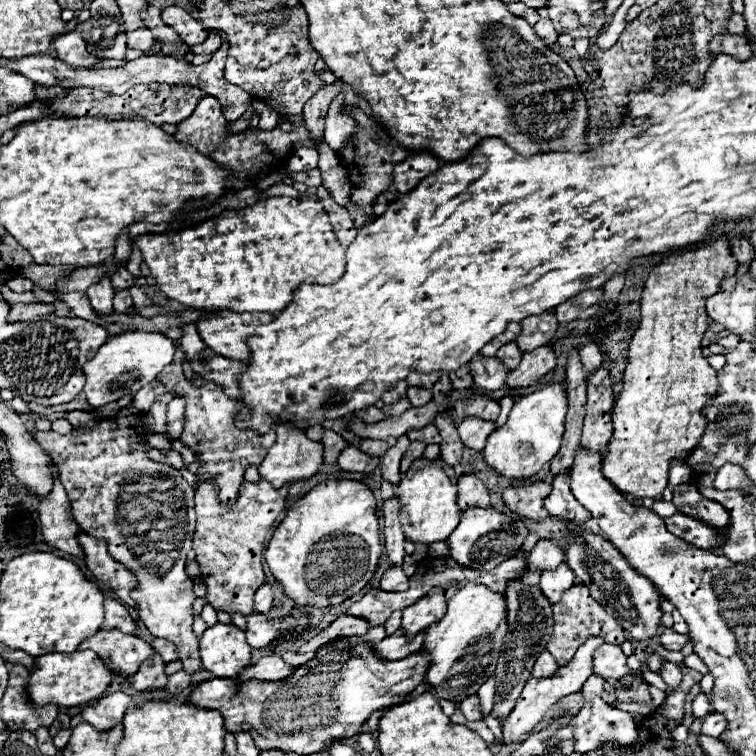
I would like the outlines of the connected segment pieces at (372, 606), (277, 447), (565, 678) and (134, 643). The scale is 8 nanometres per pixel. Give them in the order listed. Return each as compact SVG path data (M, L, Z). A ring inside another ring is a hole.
M424 583L424 587L410 587L404 593L384 593L382 589L370 589L346 613L354 617L362 617L370 623L370 627L376 627L376 625L386 623L392 611L406 609L414 605L418 599L422 599L426 589L430 589L430 583Z
M278 425L276 427L276 443L270 447L270 451L264 457L258 471L260 471L262 479L272 483L276 489L280 489L286 483L296 483L296 481L310 479L312 475L318 473L320 465L322 465L322 443L310 441L302 431L296 431L288 425Z
M588 639L588 643L584 643L576 655L572 657L570 663L566 663L564 667L560 667L554 675L548 675L548 677L530 677L524 685L524 691L520 693L518 701L516 701L516 707L514 711L510 713L510 717L504 721L502 725L502 731L504 731L504 745L514 745L518 743L526 733L530 733L544 717L546 713L554 707L554 703L558 703L562 697L570 695L570 693L576 693L582 689L584 681L592 675L592 653L596 651L596 647L602 645L600 639Z
M98 631L92 639L86 639L80 649L94 651L108 665L110 673L120 677L132 677L142 661L156 653L140 637L124 635L122 631Z

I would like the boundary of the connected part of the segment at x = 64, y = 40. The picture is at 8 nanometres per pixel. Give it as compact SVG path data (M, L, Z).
M78 31L60 35L56 39L56 43L54 43L54 49L56 49L58 59L62 59L64 63L68 63L68 65L72 65L76 69L90 69L96 63L100 63L98 59L94 59L92 53L88 53L86 43L82 41Z

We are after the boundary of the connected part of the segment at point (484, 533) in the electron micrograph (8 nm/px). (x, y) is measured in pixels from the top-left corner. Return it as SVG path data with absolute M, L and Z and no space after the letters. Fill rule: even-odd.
M472 507L462 513L462 519L458 527L452 531L448 537L446 545L450 549L450 557L462 565L462 567L472 567L472 569L482 569L482 571L492 571L498 563L504 559L512 557L520 549L520 541L528 535L528 529L522 519L516 519L512 513L498 513L492 507L480 509ZM476 555L478 555L478 565L476 565Z

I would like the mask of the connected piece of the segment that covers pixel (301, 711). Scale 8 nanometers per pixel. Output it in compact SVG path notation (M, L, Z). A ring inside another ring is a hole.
M338 639L336 643L330 643L328 647L320 647L320 653L302 667L298 667L288 679L276 681L276 683L236 683L230 679L210 677L194 687L190 693L188 703L202 707L202 709L216 709L224 717L224 727L230 733L246 731L252 735L256 747L260 751L268 749L280 749L286 753L298 753L298 755L312 755L318 751L324 751L332 745L332 741L344 741L360 733L364 721L374 711L382 711L388 707L394 707L412 693L422 681L428 671L428 655L424 651L414 653L400 661L380 661L372 647L356 639Z

